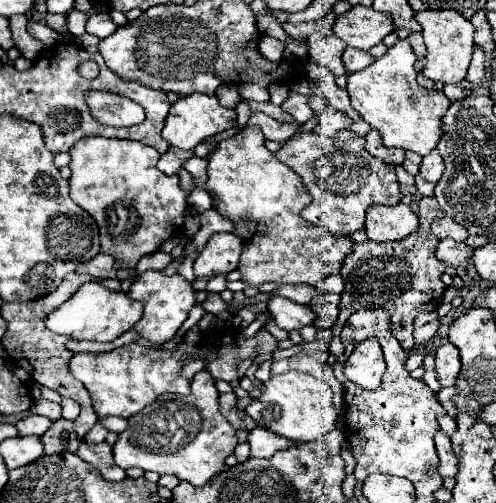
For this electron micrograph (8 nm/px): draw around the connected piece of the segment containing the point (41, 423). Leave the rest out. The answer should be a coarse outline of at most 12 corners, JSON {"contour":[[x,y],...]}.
{"contour":[[31,415],[17,421],[21,437],[43,435],[51,419]]}

